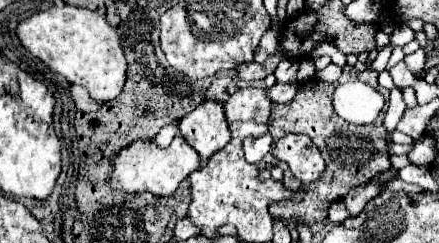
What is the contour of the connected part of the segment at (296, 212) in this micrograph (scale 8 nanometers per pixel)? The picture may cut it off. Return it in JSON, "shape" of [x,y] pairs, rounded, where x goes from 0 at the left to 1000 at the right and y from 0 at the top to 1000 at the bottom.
{"shape":[[[708,321],[699,337],[686,337],[686,370],[677,379],[677,403],[667,403],[654,428],[622,436],[622,486],[613,510],[613,551],[622,560],[622,576],[636,576],[658,543],[695,551],[713,576],[713,593],[731,617],[731,642],[740,650],[740,708],[722,749],[708,749],[708,765],[658,757],[663,782],[690,782],[695,807],[686,823],[667,823],[667,831],[640,823],[613,856],[617,881],[640,905],[672,897],[695,922],[718,922],[727,905],[740,905],[745,864],[759,831],[786,815],[786,798],[800,774],[809,774],[813,757],[831,757],[859,708],[891,691],[886,626],[882,626],[882,593],[877,593],[882,535],[872,519],[877,453],[863,469],[863,486],[854,502],[831,510],[831,519],[800,510],[800,502],[772,486],[754,428],[754,387],[768,362],[768,346],[772,337],[749,346],[727,321]]]}

